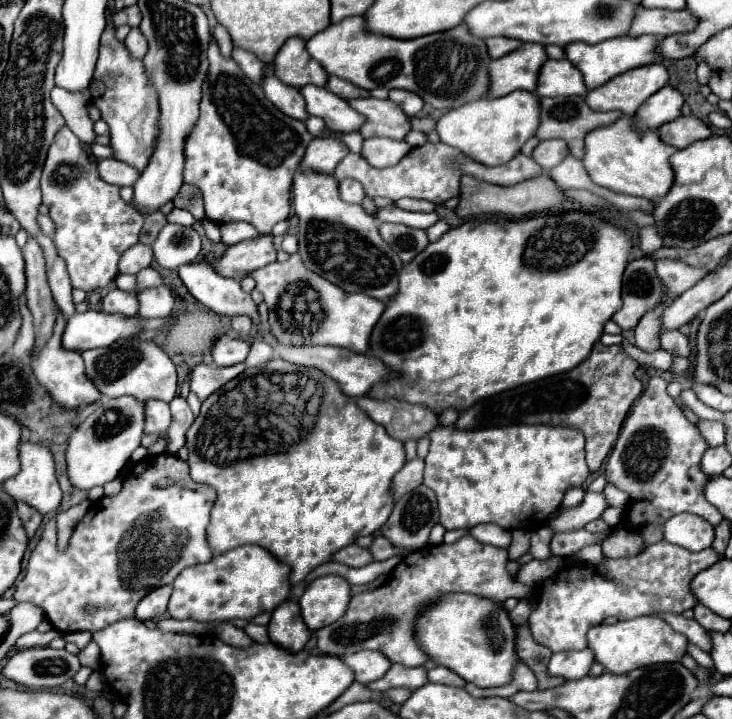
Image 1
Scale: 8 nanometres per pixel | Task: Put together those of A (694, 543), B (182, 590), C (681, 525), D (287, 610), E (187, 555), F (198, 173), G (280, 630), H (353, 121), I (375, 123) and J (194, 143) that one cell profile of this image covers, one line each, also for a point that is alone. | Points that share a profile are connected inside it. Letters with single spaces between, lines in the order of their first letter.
A C
B
D G
E
F J
H
I

